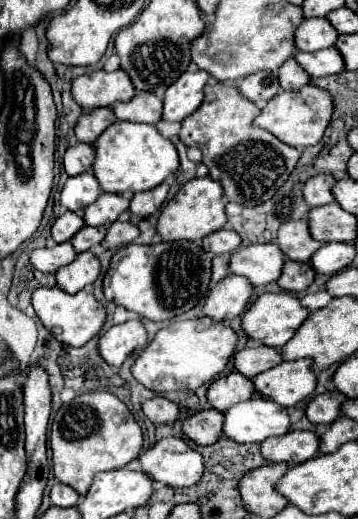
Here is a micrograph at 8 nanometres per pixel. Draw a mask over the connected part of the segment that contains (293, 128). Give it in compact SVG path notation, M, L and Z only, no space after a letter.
M312 83L304 85L298 91L280 91L276 97L272 97L266 107L262 107L260 115L252 121L252 125L270 131L274 137L278 137L282 143L296 147L296 149L306 149L310 145L316 145L332 117L332 97L326 89L316 87Z

